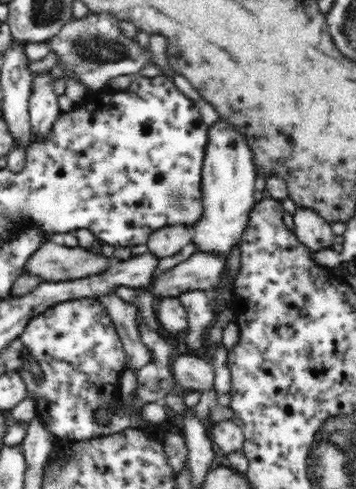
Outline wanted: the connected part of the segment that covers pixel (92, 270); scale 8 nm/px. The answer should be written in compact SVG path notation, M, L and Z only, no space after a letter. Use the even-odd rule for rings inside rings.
M49 241L28 258L24 273L38 276L41 282L56 283L98 276L108 268L107 258L103 254Z

